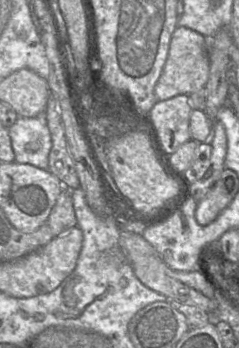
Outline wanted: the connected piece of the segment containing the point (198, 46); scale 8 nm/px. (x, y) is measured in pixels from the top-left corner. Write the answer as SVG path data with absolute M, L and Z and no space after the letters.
M176 27L171 36L167 59L154 87L156 100L164 101L177 95L188 95L203 88L209 73L208 38L185 27Z

